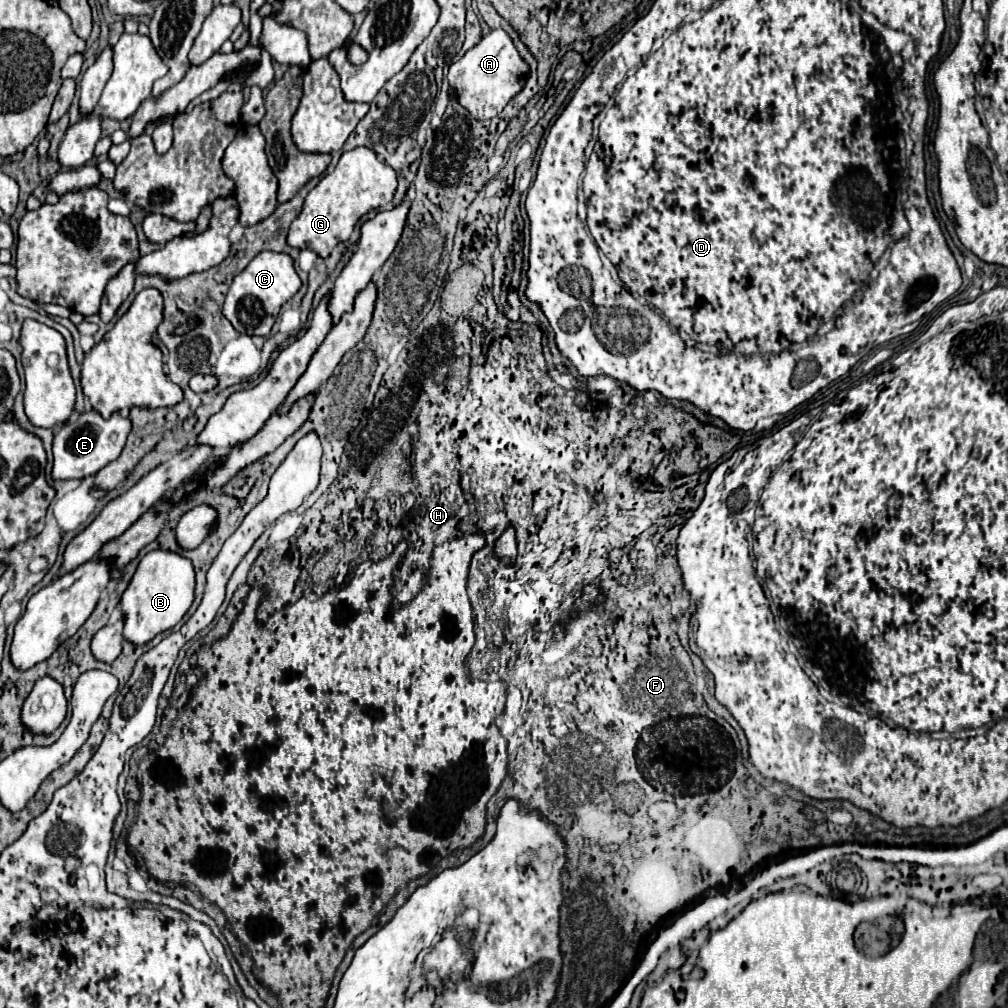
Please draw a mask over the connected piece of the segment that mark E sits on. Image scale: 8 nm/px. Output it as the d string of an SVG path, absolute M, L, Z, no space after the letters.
M94 408L84 412L72 412L70 420L56 426L54 434L54 480L70 480L70 478L86 478L96 474L100 468L116 460L126 444L126 438L132 430L130 418L124 418L120 412L114 412L110 420L102 420Z

